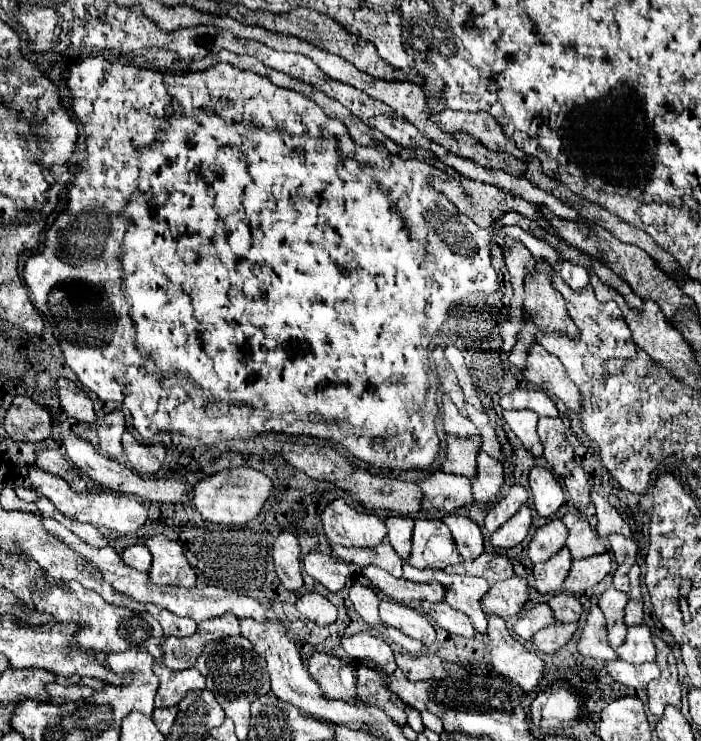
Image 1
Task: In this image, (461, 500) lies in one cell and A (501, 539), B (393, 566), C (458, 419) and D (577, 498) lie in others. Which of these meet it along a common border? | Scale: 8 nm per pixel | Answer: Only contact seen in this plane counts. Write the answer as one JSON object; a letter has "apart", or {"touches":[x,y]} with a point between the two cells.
{"A":"apart","B":"apart","C":"apart","D":"apart"}

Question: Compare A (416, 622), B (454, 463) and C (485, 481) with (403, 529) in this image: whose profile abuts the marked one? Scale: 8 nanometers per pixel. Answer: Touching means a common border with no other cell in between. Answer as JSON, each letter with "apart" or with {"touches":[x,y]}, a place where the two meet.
{"A":"apart","B":"apart","C":"apart"}

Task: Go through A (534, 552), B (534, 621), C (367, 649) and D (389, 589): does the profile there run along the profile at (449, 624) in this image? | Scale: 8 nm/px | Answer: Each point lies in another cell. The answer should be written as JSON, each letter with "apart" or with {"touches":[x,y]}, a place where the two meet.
{"A":"apart","B":"apart","C":"apart","D":{"touches":[429,601]}}

